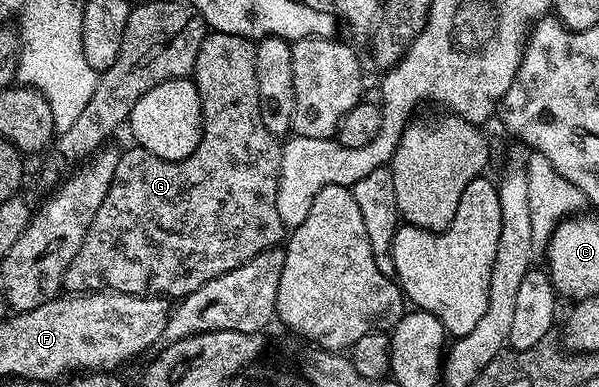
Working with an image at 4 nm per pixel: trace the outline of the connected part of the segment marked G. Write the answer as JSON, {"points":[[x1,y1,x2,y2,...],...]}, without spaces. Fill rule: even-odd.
{"points":[[210,30,205,36,203,45,199,45,199,57,195,57,195,65,191,72,193,84,197,87,199,93,199,101,201,102,201,140,195,149,195,153,191,153,185,159,179,161,167,161,163,157,155,157,155,153,147,153,147,149,136,145,130,146,130,151,122,150,119,154,119,165,115,165,115,177,111,181,111,189,107,189,107,197,103,197,103,205,99,205,99,213,95,213,95,221,91,221,91,225,87,229,87,237,83,237,83,245,79,245,79,253,75,253,75,261,71,261,71,265,65,274,64,290,69,293,92,293,98,290,99,284,102,288,118,291,119,293,127,293,128,295,143,295,150,290,149,282,153,279,152,294,158,297,184,297,195,293,195,289,199,289,199,285,203,285,207,281,211,281,215,277,219,277,223,273,227,273,231,269,235,269,239,265,243,265,247,261,254,259,259,253,269,250,271,247,278,246,286,238,287,228,285,223,279,217,279,209,277,208,277,190,279,189,279,173,281,172,281,149,282,144,279,142,278,136,272,135,267,129,267,125,263,125,263,117,259,109,259,85,257,84,257,74,255,73,255,53,257,48,254,40,245,39,242,35,232,35,231,33,223,33,222,31]]}

